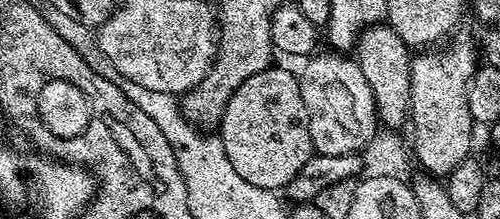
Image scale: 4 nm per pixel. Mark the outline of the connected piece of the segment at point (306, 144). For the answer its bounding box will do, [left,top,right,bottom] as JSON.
[220,65,315,189]

